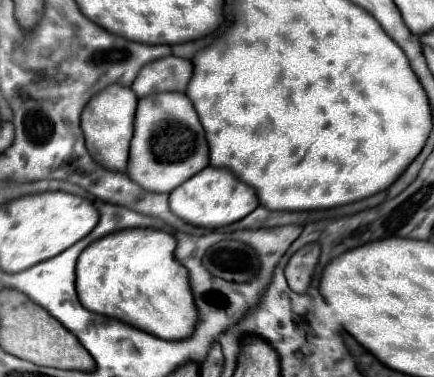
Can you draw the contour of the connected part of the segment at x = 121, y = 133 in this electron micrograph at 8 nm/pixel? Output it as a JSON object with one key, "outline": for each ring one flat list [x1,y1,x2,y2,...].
{"outline":[[112,84,112,86,106,86,104,90,96,92,90,98,90,102,84,106,84,112,82,112,82,118,80,118,80,128,82,128,84,138,86,138,86,148,88,148,90,156,100,166,104,166,108,170,126,172,136,102,138,102,138,98,134,96,132,88]]}

